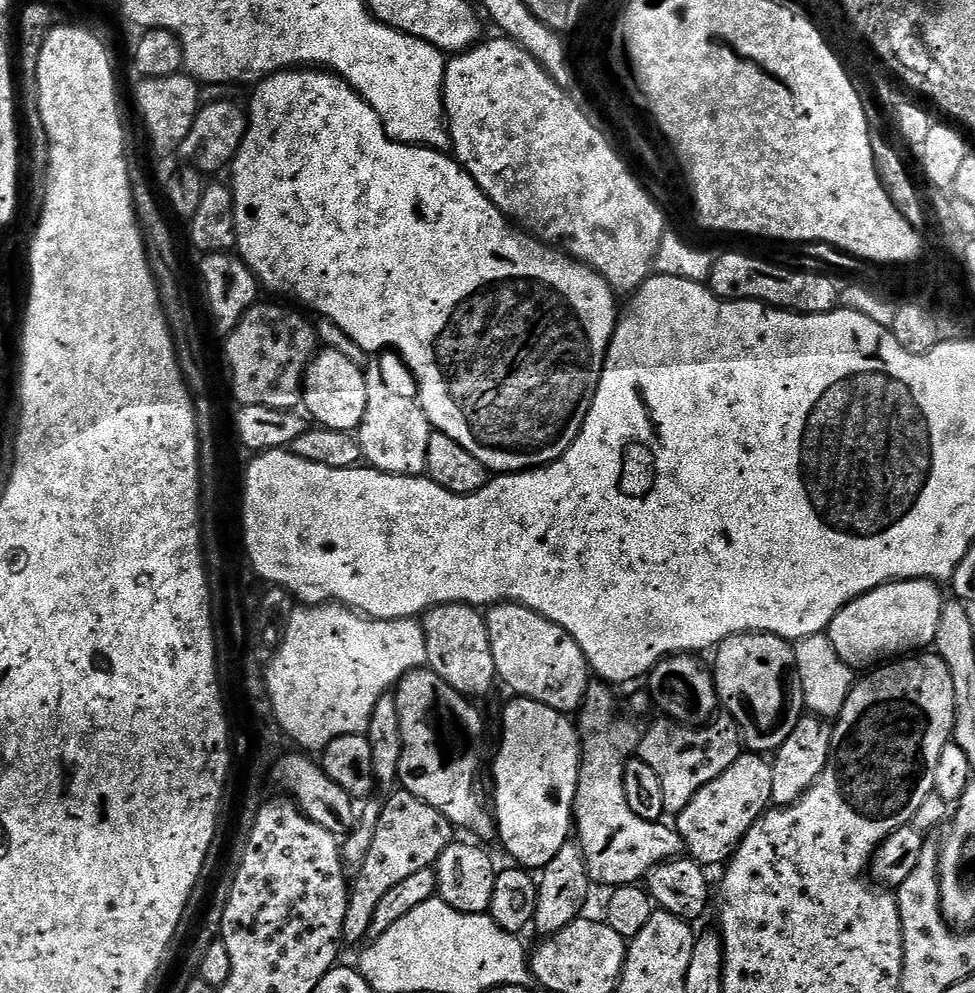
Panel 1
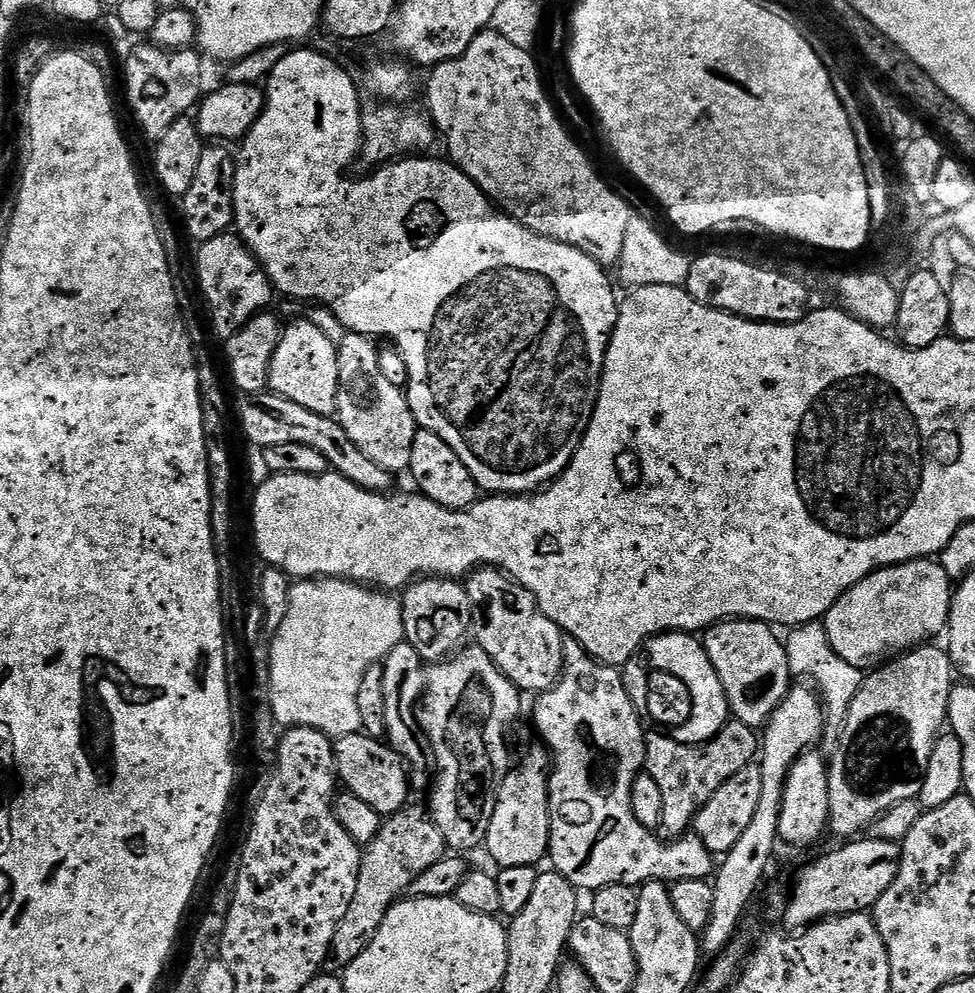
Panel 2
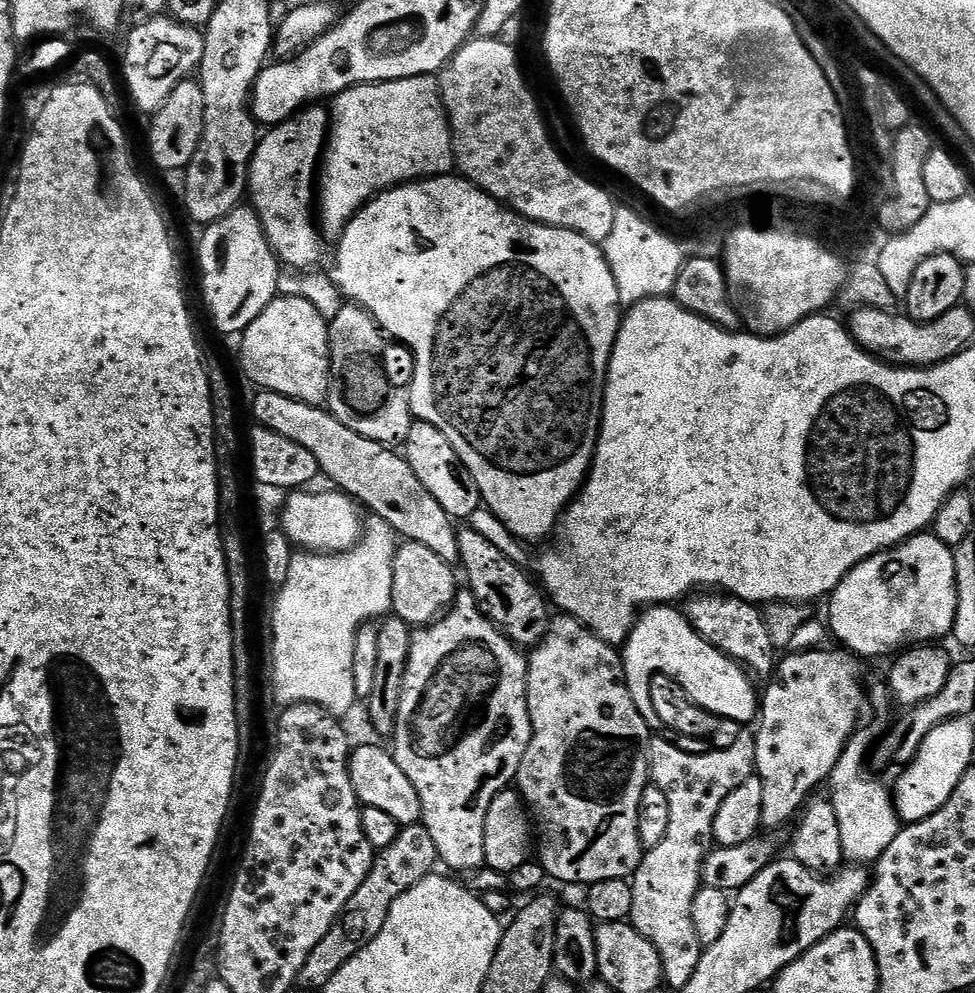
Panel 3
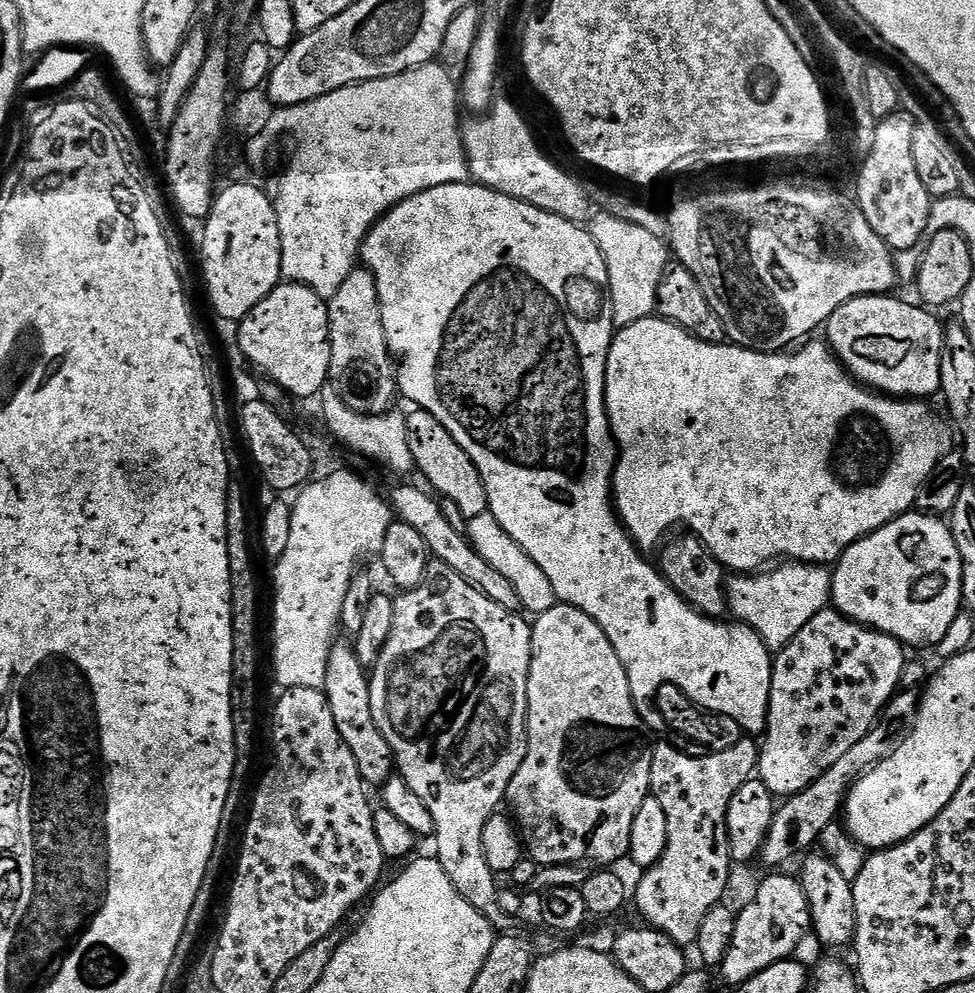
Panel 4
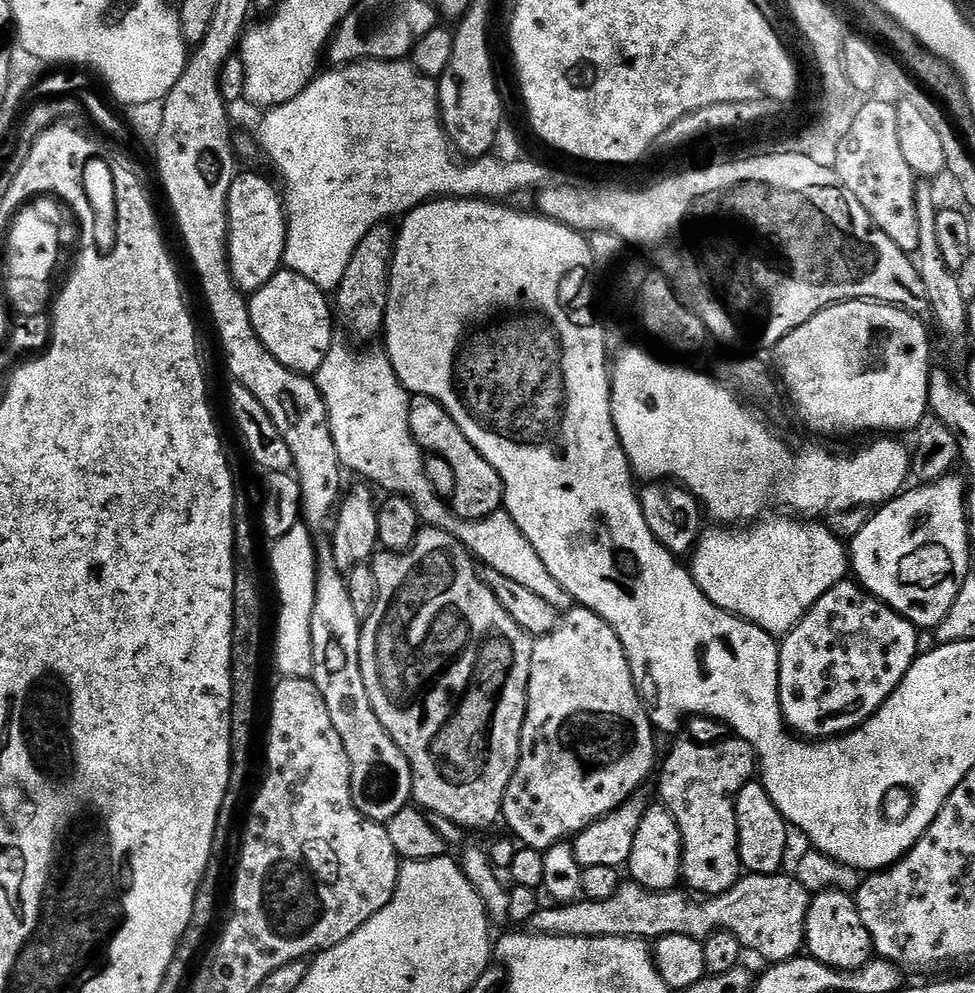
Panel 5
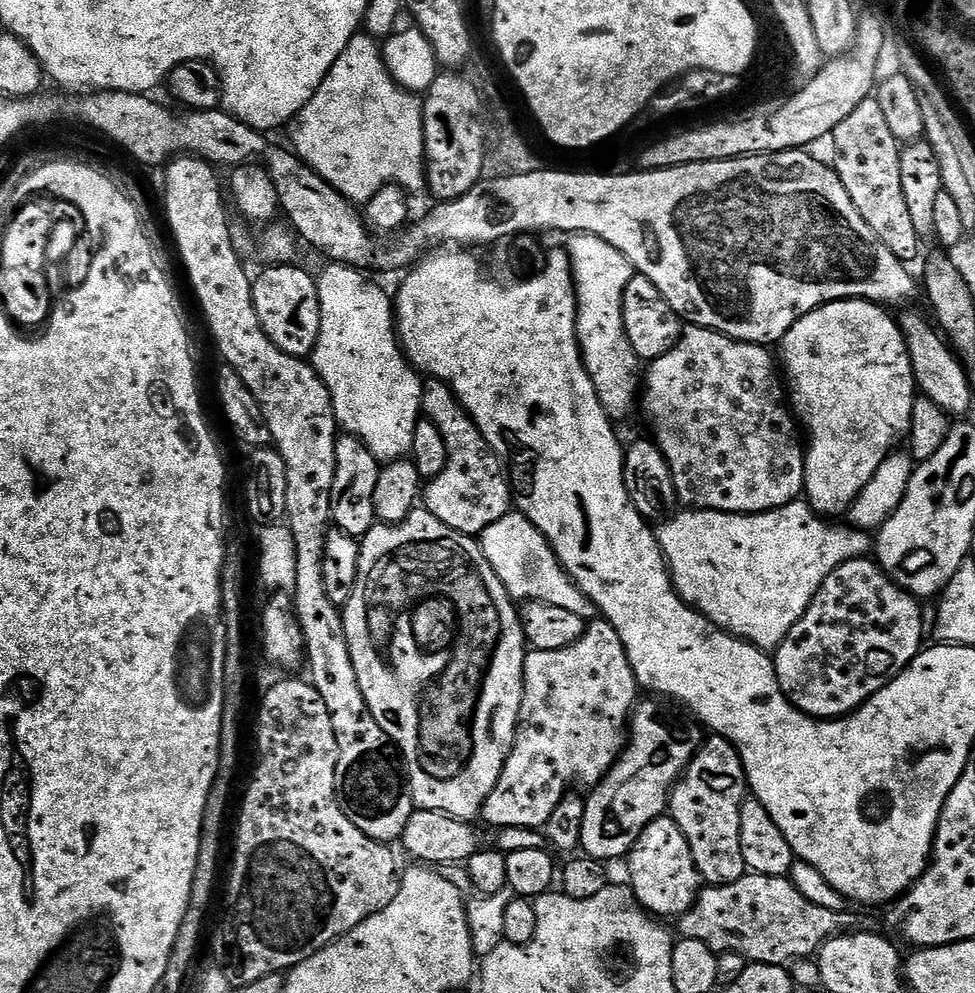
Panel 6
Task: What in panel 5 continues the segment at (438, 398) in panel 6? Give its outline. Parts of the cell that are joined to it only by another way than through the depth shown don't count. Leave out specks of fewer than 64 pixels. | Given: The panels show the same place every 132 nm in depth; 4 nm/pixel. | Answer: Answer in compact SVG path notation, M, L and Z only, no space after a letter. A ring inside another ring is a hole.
M413 395L410 402L410 430L425 453L440 456L450 462L454 470L457 485L450 499L450 507L461 520L481 520L490 514L501 511L504 502L502 478L498 478L498 470L478 454L474 446L470 446L470 438L458 430L458 422L446 414L444 407L434 398Z

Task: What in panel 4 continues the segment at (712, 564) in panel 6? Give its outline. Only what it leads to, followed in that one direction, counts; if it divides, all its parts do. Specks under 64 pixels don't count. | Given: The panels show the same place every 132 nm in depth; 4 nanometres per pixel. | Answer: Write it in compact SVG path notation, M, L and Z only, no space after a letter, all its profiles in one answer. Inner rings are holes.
M784 562L781 565L781 568L773 567L755 574L733 575L726 584L728 612L736 615L733 617L739 623L753 628L773 654L781 652L794 634L798 634L798 630L814 618L814 614L829 607L832 598L832 572L825 565L799 562Z

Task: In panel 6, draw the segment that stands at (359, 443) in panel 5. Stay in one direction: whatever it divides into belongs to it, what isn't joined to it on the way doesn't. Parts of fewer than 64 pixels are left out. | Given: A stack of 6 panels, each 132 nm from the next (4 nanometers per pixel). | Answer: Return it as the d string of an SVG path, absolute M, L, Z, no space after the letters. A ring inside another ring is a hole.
M335 262L327 265L318 272L316 276L316 289L318 290L318 302L320 303L320 329L318 330L318 342L314 346L310 363L312 369L322 378L326 390L332 396L332 405L336 415L336 423L347 435L357 436L365 446L374 454L374 458L381 462L391 462L394 460L405 459L411 453L414 446L414 432L416 423L422 419L422 405L424 403L424 380L421 373L417 372L411 364L408 363L404 349L400 347L398 333L396 331L396 318L394 315L394 300L391 295L387 296L378 285L372 280L367 280L365 273L358 268L352 268L348 264L337 264ZM518 510L509 511L494 526L490 526L478 537L480 548L486 554L486 562L498 574L502 586L516 602L537 600L550 606L562 606L562 610L571 610L585 622L597 619L596 608L582 594L580 587L569 577L568 571L560 565L560 559L554 554L552 543L538 531Z

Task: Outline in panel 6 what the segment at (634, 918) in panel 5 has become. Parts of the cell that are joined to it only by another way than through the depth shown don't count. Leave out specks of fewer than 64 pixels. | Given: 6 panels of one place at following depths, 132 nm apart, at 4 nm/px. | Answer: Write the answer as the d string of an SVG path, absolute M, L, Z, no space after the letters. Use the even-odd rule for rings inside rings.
M746 874L738 878L738 882L714 884L701 887L698 898L686 914L678 918L679 935L685 940L706 942L710 950L717 954L733 952L742 954L753 964L787 965L795 960L812 958L819 953L821 944L836 936L846 936L855 930L858 932L876 932L876 920L872 916L855 916L851 910L825 910L822 906L814 906L803 894L792 885L788 876L758 876Z

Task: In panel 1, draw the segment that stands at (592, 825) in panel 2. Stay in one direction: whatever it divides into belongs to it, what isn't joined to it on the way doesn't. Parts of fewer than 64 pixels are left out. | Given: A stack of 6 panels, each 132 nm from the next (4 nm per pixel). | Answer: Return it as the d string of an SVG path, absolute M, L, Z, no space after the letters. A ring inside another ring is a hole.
M604 682L589 683L584 703L578 712L578 731L582 737L582 755L580 757L580 781L576 791L574 809L574 836L578 841L588 879L593 885L608 884L609 889L619 888L622 884L640 884L647 877L651 868L656 868L666 860L677 859L684 852L682 838L676 833L675 827L664 825L664 822L638 818L634 810L630 810L630 802L626 802L624 789L624 765L626 755L616 745L616 736L612 727L616 724L616 700L612 697L613 689Z

